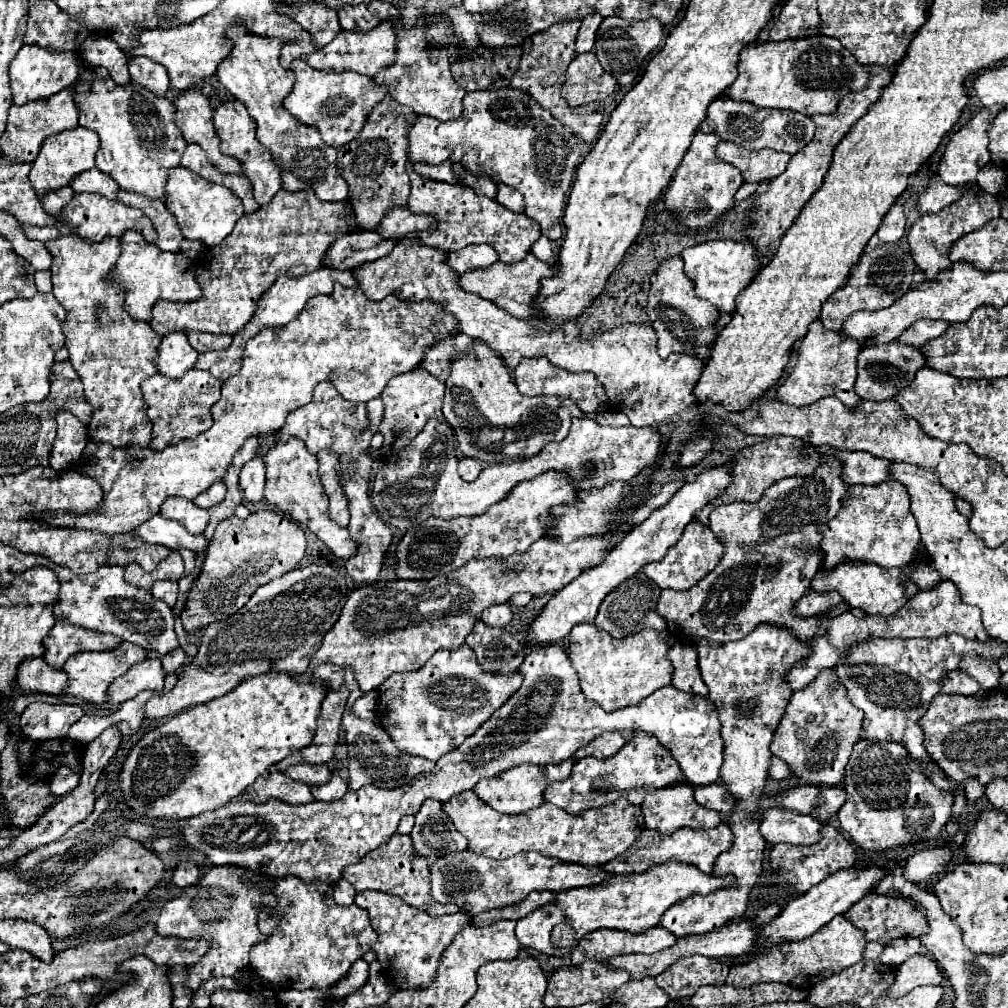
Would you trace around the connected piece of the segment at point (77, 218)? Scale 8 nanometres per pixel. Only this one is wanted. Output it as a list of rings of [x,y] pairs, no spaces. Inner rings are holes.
[[[76,193],[72,197],[72,201],[66,205],[66,211],[62,211],[62,215],[58,217],[56,227],[26,227],[26,225],[22,225],[22,229],[30,239],[38,239],[38,241],[56,239],[58,235],[66,235],[70,231],[86,237],[88,241],[102,241],[106,235],[120,237],[128,229],[142,233],[146,237],[146,241],[150,241],[150,243],[154,243],[158,239],[158,233],[150,221],[150,217],[144,211],[140,211],[136,207],[128,207],[120,201],[108,201],[106,197],[94,195],[94,193]]]

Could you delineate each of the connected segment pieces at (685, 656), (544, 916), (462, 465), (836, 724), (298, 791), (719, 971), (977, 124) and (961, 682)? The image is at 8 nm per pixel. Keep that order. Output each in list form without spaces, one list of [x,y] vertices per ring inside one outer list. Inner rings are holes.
[[[676,643],[668,651],[668,659],[672,661],[674,675],[672,675],[672,685],[680,691],[690,691],[702,697],[708,697],[708,687],[704,685],[700,671],[698,671],[698,657],[694,647],[690,645],[680,645]]]
[[[662,863],[654,865],[644,873],[636,875],[614,875],[600,885],[592,887],[578,887],[578,889],[568,889],[558,895],[556,903],[548,903],[538,907],[536,911],[528,913],[524,919],[518,921],[516,925],[516,937],[522,947],[532,947],[540,953],[546,955],[562,955],[562,951],[556,953],[556,949],[550,945],[550,931],[558,923],[570,923],[576,941],[580,941],[586,933],[598,929],[598,927],[608,927],[608,929],[618,929],[618,931],[630,931],[630,933],[644,933],[652,927],[658,925],[658,919],[662,913],[672,907],[674,903],[696,895],[710,895],[712,891],[730,887],[736,883],[734,875],[706,875],[698,867],[688,865],[688,863]]]
[[[462,457],[458,461],[458,473],[466,481],[474,481],[480,475],[480,471],[482,471],[482,463],[474,457]]]
[[[822,669],[822,673],[818,673],[808,687],[794,691],[790,697],[786,713],[774,731],[770,749],[776,757],[790,765],[794,777],[798,777],[800,783],[838,785],[852,755],[852,747],[860,739],[862,721],[864,711],[852,705],[846,687],[836,675],[836,669]]]
[[[276,767],[266,769],[254,781],[254,785],[250,785],[246,791],[254,801],[266,801],[268,797],[282,799],[290,805],[302,805],[302,803],[312,803],[314,801],[314,795],[312,795],[310,787],[290,779],[288,775],[280,773]]]
[[[694,955],[678,960],[660,973],[656,983],[666,989],[670,999],[690,999],[702,985],[724,985],[728,969],[726,963],[717,961],[710,968],[710,958]]]
[[[1000,107],[982,109],[968,121],[966,127],[954,133],[938,169],[944,183],[964,187],[976,181],[980,167],[990,161],[986,131],[998,111]]]
[[[950,671],[940,685],[940,693],[948,695],[974,695],[978,691],[980,691],[978,681],[962,671]]]

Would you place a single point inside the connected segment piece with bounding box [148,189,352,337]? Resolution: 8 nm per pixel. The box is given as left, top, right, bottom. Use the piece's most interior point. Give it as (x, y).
(290, 236)

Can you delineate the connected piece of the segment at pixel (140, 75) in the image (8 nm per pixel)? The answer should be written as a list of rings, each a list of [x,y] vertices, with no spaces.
[[[134,57],[134,59],[130,59],[128,69],[130,69],[130,77],[132,77],[134,83],[140,83],[140,85],[148,87],[158,97],[166,95],[166,91],[170,87],[166,67],[162,67],[160,63],[152,63],[146,57]]]

